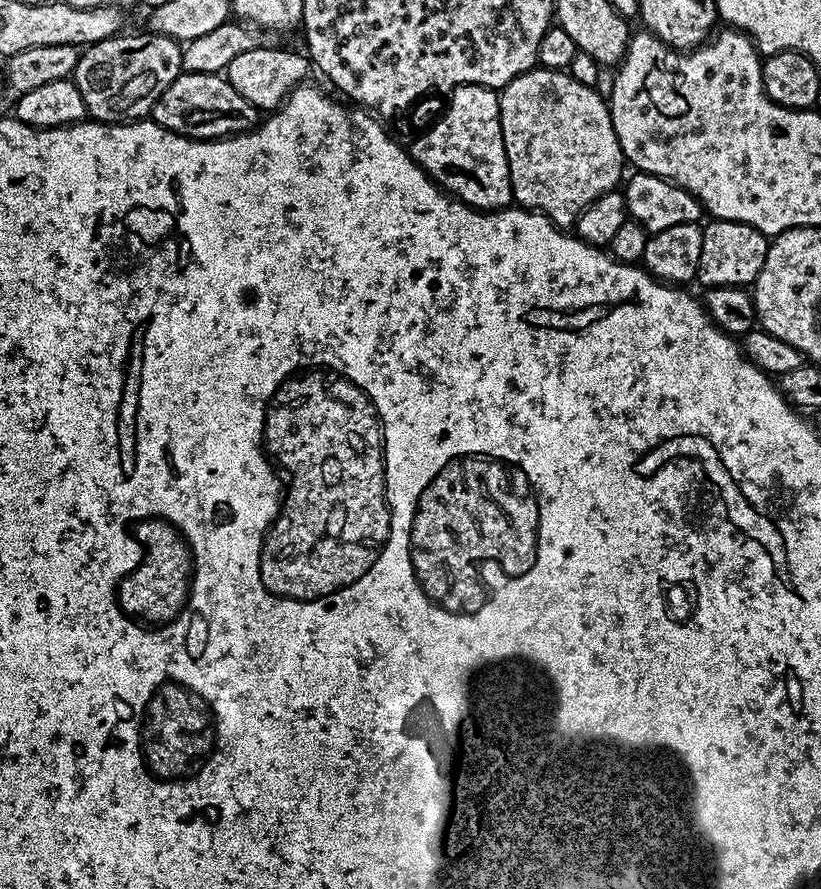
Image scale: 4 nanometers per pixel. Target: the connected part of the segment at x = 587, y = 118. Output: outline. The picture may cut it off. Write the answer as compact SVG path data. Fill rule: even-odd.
M537 66L528 72L523 72L518 78L514 78L505 88L499 89L500 97L500 125L502 126L502 142L506 146L506 162L510 166L510 182L512 183L513 201L521 208L527 208L530 212L541 212L545 218L551 220L557 228L568 230L575 225L576 219L590 206L599 196L613 191L621 183L625 175L626 161L624 151L614 134L614 122L612 121L612 110L607 99L599 96L599 91L590 86L582 86L582 82L575 80L567 71L555 68Z

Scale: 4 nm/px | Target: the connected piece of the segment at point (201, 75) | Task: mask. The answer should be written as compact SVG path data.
M181 72L152 107L150 119L166 130L189 140L223 140L226 136L247 134L258 123L258 109L238 94L223 75L214 72Z

